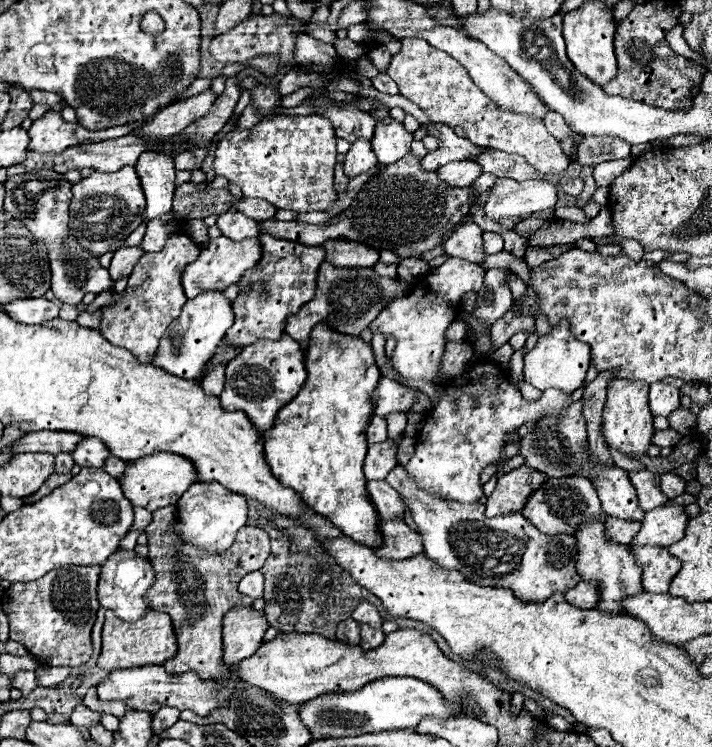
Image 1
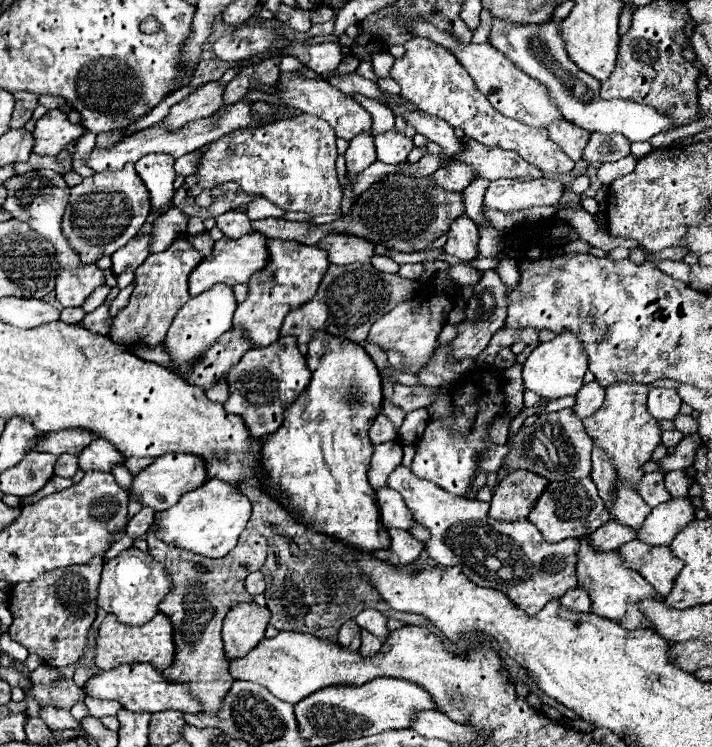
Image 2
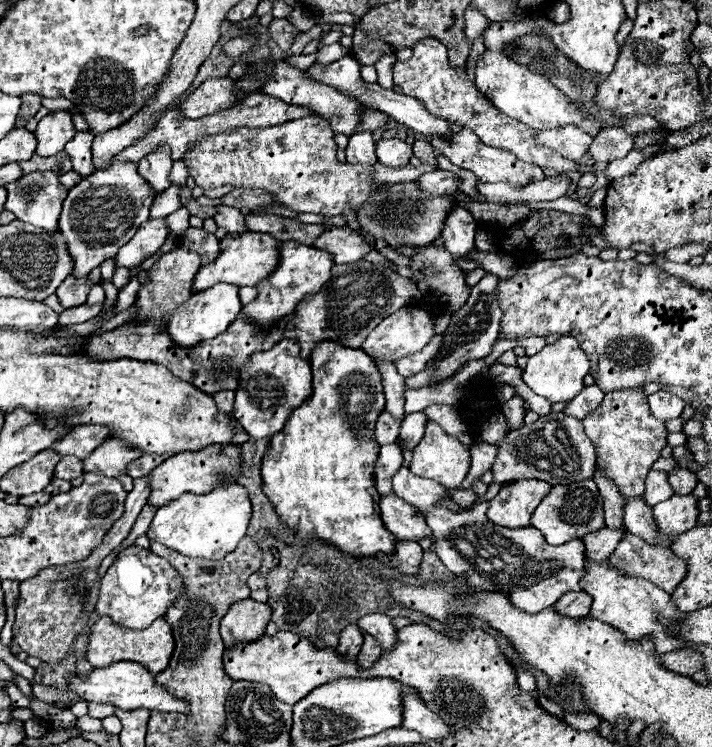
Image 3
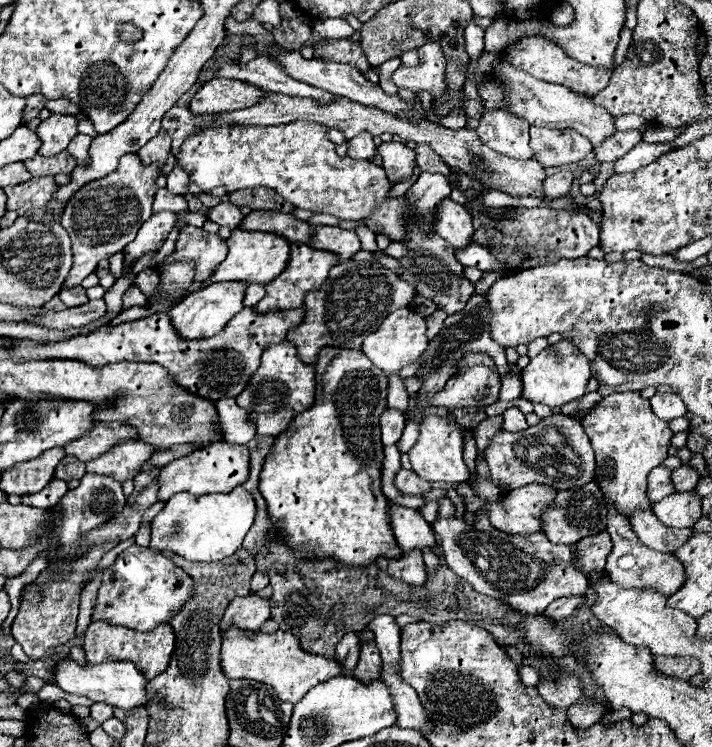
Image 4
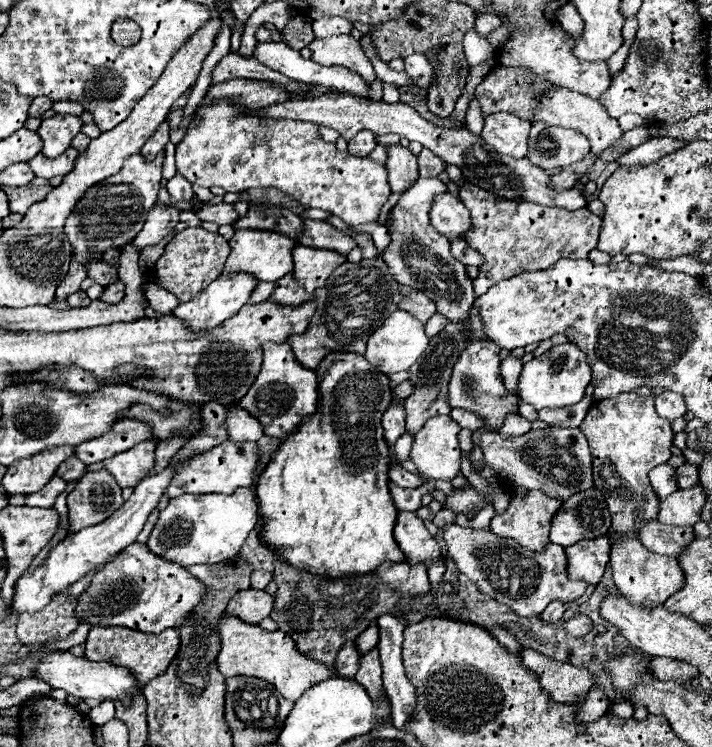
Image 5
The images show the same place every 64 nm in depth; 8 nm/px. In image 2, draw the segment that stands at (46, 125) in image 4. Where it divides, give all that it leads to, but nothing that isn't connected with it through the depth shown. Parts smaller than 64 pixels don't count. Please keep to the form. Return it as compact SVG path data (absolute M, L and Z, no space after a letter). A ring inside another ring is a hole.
M62 110L48 112L36 122L36 130L34 130L36 144L32 152L40 156L56 156L58 152L64 150L68 142L76 140L82 134L84 134L84 128L68 122L66 112Z

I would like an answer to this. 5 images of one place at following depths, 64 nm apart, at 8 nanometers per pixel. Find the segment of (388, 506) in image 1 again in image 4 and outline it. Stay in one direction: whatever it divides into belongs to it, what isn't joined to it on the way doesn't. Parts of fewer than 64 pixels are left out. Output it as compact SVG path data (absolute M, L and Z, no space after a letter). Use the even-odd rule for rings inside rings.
M392 502L390 522L392 522L392 530L402 552L410 552L410 550L422 552L426 548L434 550L436 546L434 532L430 530L428 522L422 518L418 510L410 510Z

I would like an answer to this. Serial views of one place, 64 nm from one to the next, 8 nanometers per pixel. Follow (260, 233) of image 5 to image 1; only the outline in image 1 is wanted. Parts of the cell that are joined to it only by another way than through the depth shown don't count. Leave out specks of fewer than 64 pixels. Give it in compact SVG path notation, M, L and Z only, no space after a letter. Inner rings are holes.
M220 236L216 240L210 240L210 246L202 250L198 260L192 262L182 274L182 286L186 296L194 298L208 290L226 290L230 284L236 284L246 270L254 268L260 262L260 256L262 256L260 238L236 242L236 240L226 240L224 236Z

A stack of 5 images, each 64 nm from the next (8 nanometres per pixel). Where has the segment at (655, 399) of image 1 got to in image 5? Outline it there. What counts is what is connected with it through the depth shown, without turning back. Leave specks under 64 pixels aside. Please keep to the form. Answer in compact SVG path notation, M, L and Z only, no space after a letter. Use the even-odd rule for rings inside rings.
M662 392L656 396L656 412L666 420L676 420L686 414L686 404L676 392Z

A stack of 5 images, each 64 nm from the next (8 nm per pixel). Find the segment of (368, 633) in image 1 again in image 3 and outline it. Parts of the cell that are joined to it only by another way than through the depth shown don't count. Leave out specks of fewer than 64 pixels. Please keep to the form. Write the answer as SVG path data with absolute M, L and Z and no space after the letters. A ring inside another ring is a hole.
M364 634L364 644L362 644L362 650L358 654L358 668L362 668L362 670L372 668L380 656L382 656L380 644L370 634Z

